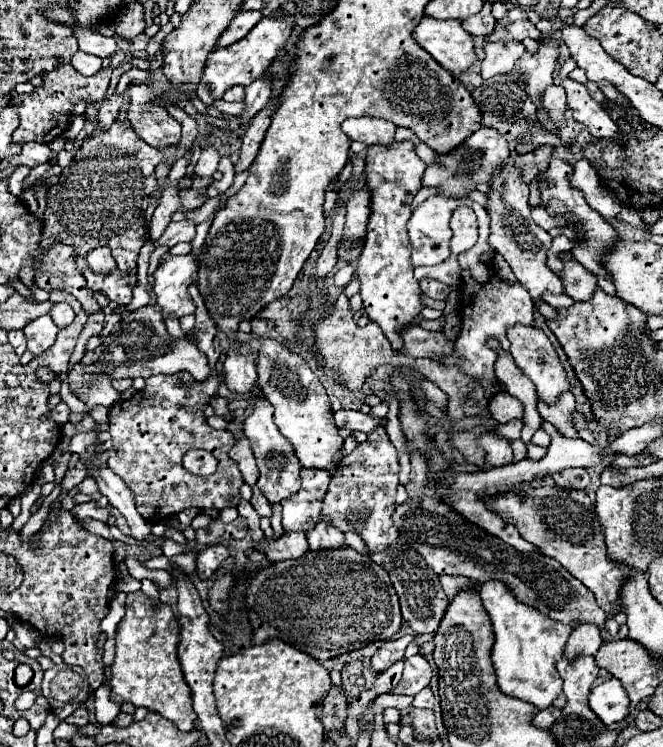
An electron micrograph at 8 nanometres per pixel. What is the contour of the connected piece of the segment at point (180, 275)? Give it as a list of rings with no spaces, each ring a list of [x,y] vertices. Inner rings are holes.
[[[172,255],[168,261],[160,263],[158,271],[154,273],[154,293],[156,293],[156,307],[160,309],[162,317],[184,317],[194,313],[194,303],[188,295],[188,285],[194,281],[196,271],[196,257]]]

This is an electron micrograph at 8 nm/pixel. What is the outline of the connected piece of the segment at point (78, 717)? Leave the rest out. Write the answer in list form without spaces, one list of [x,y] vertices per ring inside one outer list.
[[[82,705],[80,709],[76,709],[70,717],[66,717],[64,719],[66,723],[70,723],[70,725],[76,725],[76,727],[84,727],[86,723],[88,723],[88,711],[86,711],[86,707]]]

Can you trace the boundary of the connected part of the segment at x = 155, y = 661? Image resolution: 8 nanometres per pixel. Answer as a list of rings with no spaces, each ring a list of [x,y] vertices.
[[[142,591],[126,595],[126,615],[116,629],[116,657],[110,677],[110,699],[116,703],[130,701],[136,707],[146,707],[170,719],[180,731],[196,727],[196,713],[192,709],[192,693],[184,681],[178,665],[176,647],[180,641],[180,625],[172,609],[146,597]]]

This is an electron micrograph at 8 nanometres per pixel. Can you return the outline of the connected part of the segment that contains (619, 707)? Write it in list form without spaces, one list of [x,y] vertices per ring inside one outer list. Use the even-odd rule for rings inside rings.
[[[614,677],[590,689],[590,707],[606,725],[622,721],[628,713],[628,705],[628,693]]]

